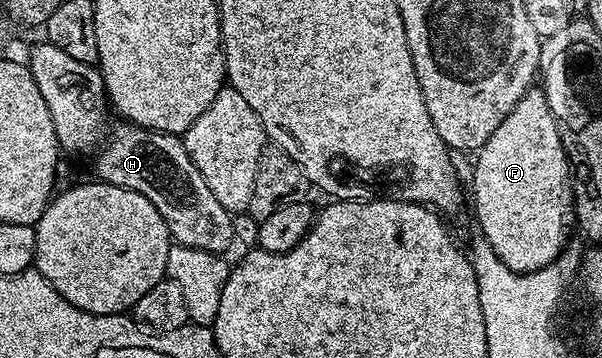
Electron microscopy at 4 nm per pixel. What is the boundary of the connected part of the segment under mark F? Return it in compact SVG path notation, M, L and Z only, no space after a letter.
M524 99L517 103L517 107L513 107L513 111L509 111L509 115L505 115L505 119L501 123L501 127L497 127L497 131L493 131L493 135L489 135L489 139L484 143L482 149L478 150L477 156L479 157L475 161L475 178L471 181L471 189L469 185L469 193L475 196L475 217L479 220L478 229L481 235L485 239L489 239L489 247L493 247L493 251L497 255L497 259L501 259L501 263L505 263L505 267L509 267L509 271L517 271L518 273L532 273L538 269L543 269L546 265L552 265L559 257L563 256L565 250L568 248L567 236L571 233L571 225L573 229L573 222L575 221L575 206L573 204L573 166L570 161L567 160L567 152L563 149L563 140L559 134L559 122L556 121L553 111L549 111L549 103L542 99L536 99L536 101L531 101L532 99Z

